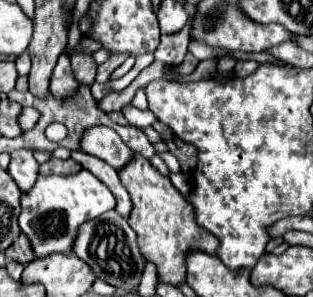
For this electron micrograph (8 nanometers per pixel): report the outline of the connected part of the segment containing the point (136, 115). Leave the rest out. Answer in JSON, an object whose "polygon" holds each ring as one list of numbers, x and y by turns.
{"polygon":[[131,104,125,106,121,112,131,125,139,128,152,126,152,124,157,120,152,111,139,110,133,107]]}

